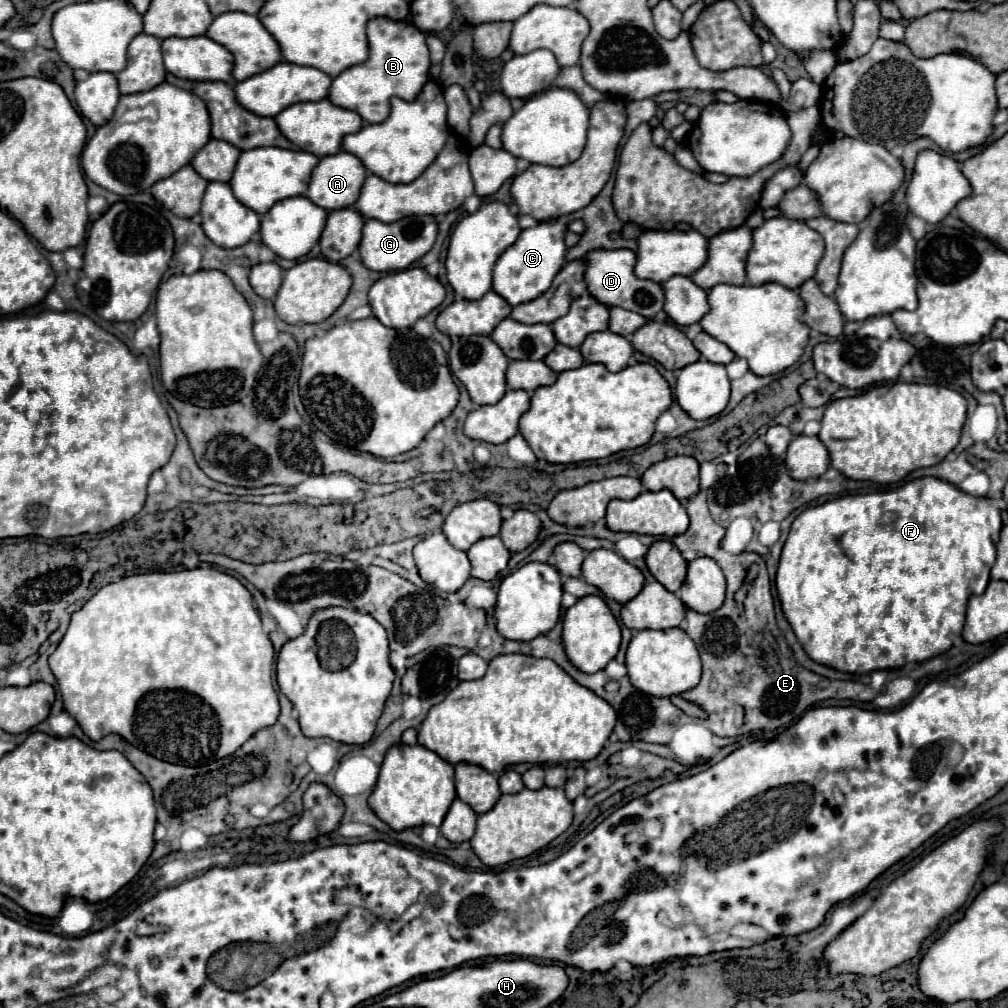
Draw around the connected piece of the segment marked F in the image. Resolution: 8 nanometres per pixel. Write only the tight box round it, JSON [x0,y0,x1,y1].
[777,476,1001,674]

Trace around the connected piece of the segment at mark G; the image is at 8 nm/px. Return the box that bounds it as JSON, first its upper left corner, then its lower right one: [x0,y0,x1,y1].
[359,216,437,272]

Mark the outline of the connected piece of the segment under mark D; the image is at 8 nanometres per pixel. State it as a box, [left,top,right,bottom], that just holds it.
[585,250,663,318]

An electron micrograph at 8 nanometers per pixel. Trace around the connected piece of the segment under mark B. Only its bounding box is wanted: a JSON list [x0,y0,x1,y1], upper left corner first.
[329,18,429,122]

